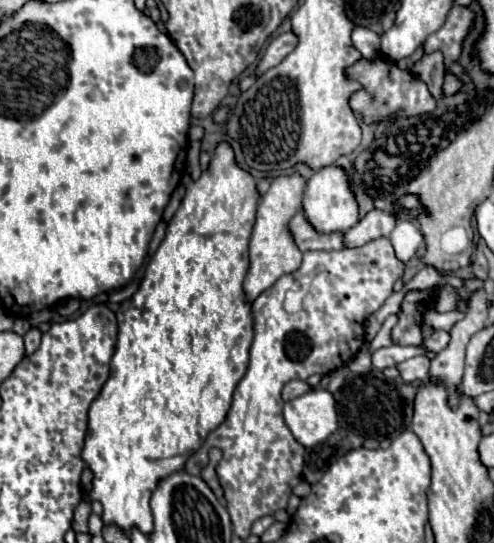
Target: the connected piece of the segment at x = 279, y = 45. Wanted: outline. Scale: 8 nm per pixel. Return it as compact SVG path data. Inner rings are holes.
M288 31L288 33L278 35L278 37L268 45L266 55L264 55L264 59L260 61L256 73L262 75L262 73L268 71L270 67L278 65L278 63L296 47L296 43L298 43L298 39L296 39L296 33L294 33L294 31Z

